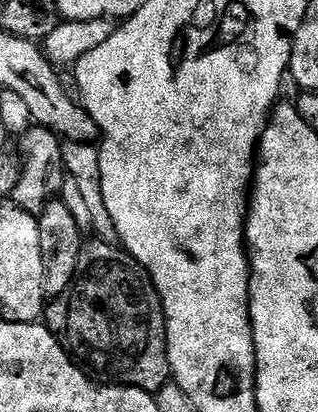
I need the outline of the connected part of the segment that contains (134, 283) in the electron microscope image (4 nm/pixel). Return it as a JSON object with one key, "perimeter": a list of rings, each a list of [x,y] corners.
{"perimeter":[[[88,241],[83,244],[83,251],[77,262],[77,272],[74,273],[72,284],[47,304],[46,326],[56,334],[57,339],[60,340],[65,351],[73,359],[79,361],[85,368],[90,369],[90,371],[92,367],[93,372],[91,371],[91,374],[93,376],[101,375],[101,377],[96,377],[107,381],[109,384],[122,387],[137,387],[143,391],[151,391],[153,393],[159,393],[163,387],[169,386],[172,367],[168,363],[168,324],[164,321],[164,306],[160,300],[160,295],[156,291],[156,286],[152,284],[152,278],[148,276],[148,272],[141,267],[137,259],[132,258],[127,251],[120,247],[111,248],[97,241]]]}

